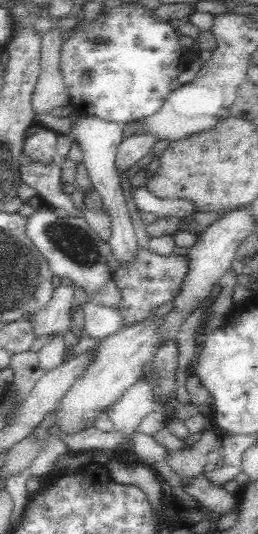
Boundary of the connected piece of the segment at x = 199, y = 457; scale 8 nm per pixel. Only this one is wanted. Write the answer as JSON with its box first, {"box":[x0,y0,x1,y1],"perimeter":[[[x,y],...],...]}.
{"box":[165,430,222,482],"perimeter":[[[205,430],[200,432],[200,439],[197,439],[191,446],[181,450],[167,450],[165,463],[172,468],[185,482],[192,478],[202,476],[204,467],[208,463],[207,455],[213,450],[222,448],[222,435],[215,430]]]}

